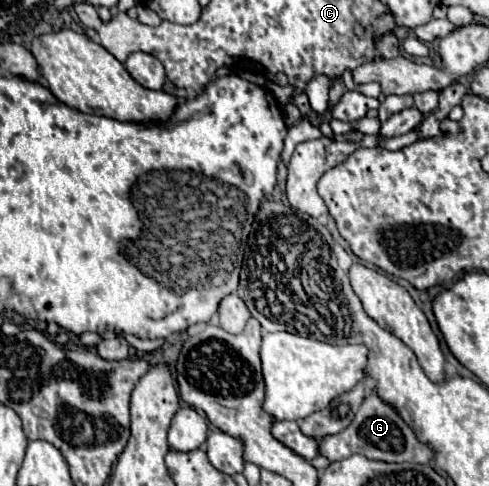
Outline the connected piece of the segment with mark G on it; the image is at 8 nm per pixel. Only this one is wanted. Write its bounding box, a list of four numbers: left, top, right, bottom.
[319,393,433,463]

